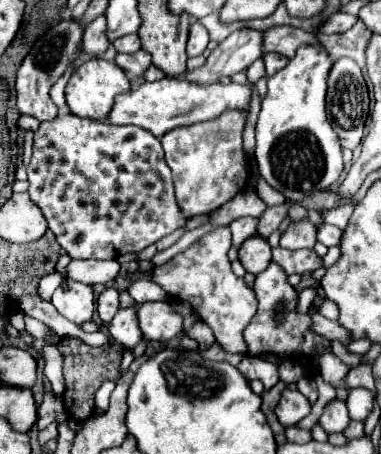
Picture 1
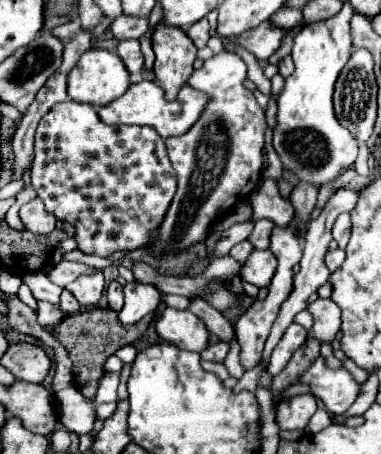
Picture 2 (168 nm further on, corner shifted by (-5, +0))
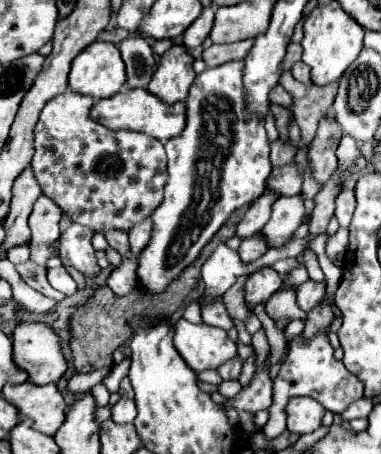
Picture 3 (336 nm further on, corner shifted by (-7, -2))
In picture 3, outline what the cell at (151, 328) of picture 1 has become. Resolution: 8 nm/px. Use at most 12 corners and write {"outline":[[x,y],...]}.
{"outline":[[175,323],[175,349],[193,371],[217,369],[235,343],[207,323]]}

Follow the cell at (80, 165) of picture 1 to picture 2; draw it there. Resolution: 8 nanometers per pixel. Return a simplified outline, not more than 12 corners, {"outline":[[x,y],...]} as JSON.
{"outline":[[57,103],[31,183],[83,253],[149,247],[177,179],[151,127]]}

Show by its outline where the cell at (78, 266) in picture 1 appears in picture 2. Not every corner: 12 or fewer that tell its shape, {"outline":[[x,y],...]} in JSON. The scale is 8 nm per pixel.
{"outline":[[61,261],[49,271],[49,279],[67,287],[77,275],[91,267],[75,261]]}

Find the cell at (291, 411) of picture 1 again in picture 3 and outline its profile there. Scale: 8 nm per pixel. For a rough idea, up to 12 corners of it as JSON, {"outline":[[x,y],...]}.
{"outline":[[311,397],[287,403],[287,429],[303,435],[321,425],[325,409]]}

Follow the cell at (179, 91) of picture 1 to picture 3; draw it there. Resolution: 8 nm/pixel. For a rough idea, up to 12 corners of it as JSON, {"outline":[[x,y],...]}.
{"outline":[[147,89],[97,101],[91,117],[113,131],[159,141],[187,125],[183,101],[169,105]]}

